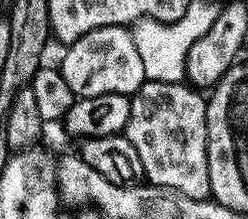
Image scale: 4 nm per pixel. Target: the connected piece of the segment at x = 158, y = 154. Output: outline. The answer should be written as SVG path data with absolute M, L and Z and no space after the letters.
M144 81L136 93L130 94L131 106L125 135L141 159L143 177L152 185L177 191L189 199L208 200L209 163L207 162L207 97L190 84L179 82Z

